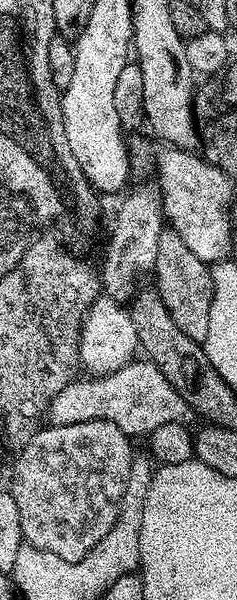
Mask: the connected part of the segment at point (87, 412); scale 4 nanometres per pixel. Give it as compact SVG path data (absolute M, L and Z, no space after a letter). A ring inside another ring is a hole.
M134 358L123 368L94 379L98 380L75 378L60 390L60 394L56 394L56 398L52 398L48 413L51 425L72 426L76 422L103 420L112 422L112 426L120 426L125 436L146 438L156 426L164 426L164 422L179 422L182 415L187 415L186 403L178 389L172 387L158 367L145 358Z

